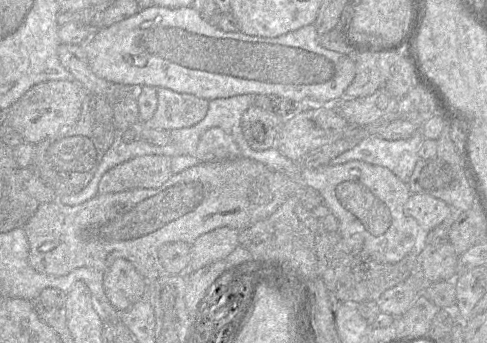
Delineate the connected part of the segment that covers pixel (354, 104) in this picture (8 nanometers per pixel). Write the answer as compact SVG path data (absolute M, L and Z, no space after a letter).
M378 89L366 97L342 99L336 109L349 124L367 126L393 112L399 100L385 89Z

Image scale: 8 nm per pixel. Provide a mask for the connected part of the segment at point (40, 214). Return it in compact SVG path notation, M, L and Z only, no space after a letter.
M239 157L233 160L200 162L172 174L158 188L98 194L74 206L64 205L59 200L41 203L23 227L29 242L28 263L41 274L64 276L81 267L105 272L116 259L123 258L131 262L145 280L152 282L163 274L158 258L158 251L163 245L174 242L191 245L201 235L220 227L242 231L271 216L291 196L299 196L302 187L305 186L298 179L269 169L252 159Z

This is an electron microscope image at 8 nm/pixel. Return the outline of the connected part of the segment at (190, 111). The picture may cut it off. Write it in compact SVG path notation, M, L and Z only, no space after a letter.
M157 88L158 104L154 115L142 122L145 128L172 131L189 128L206 115L209 101L188 93Z

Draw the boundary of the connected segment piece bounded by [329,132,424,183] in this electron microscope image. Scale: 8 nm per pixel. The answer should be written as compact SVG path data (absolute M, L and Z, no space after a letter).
M421 132L400 140L386 140L379 135L371 135L332 159L329 165L340 165L354 160L363 161L386 167L404 183L408 183L419 160L418 150L423 140Z

